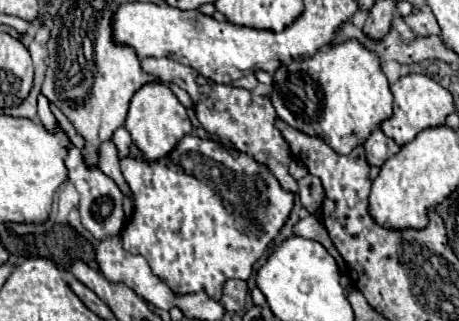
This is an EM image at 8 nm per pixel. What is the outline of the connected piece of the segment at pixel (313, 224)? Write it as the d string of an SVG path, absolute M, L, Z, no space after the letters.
M308 215L306 219L300 219L300 223L296 225L296 235L300 235L300 237L306 237L306 239L312 239L312 241L318 241L334 259L336 259L336 263L338 263L338 267L340 267L340 271L346 271L346 267L344 267L344 261L342 261L342 257L340 257L340 253L336 251L336 247L330 243L330 237L328 237L328 231L326 231L326 227L324 227L324 223L318 219L318 217L314 217L314 215Z

